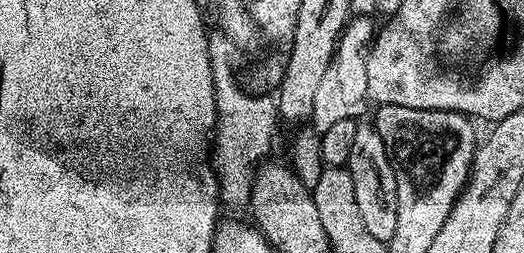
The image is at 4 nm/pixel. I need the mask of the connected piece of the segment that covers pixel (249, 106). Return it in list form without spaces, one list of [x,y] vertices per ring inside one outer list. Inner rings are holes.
[[[216,29],[208,36],[208,52],[214,73],[214,97],[216,98],[216,126],[214,146],[210,151],[212,170],[220,186],[220,202],[225,208],[247,208],[251,201],[256,169],[264,154],[272,147],[272,134],[278,124],[278,103],[271,94],[244,91],[244,87],[232,75],[224,75],[232,63],[234,44],[223,31]]]

